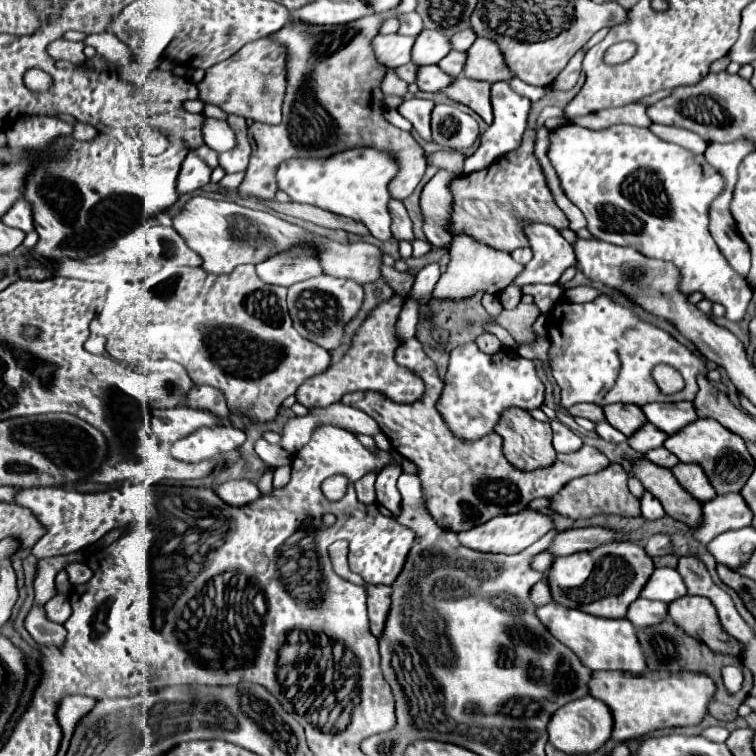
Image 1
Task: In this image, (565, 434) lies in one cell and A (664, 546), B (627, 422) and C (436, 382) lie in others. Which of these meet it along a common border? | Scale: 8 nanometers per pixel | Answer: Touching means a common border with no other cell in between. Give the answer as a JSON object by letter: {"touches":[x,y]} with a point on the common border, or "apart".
{"A":"apart","B":"apart","C":{"touches":[570,452]}}

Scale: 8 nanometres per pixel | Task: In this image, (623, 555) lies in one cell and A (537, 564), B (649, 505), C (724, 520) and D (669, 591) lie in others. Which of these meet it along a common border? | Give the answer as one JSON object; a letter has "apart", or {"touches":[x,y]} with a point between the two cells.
{"A":{"touches":[549,566]},"B":"apart","C":"apart","D":{"touches":[647,580]}}

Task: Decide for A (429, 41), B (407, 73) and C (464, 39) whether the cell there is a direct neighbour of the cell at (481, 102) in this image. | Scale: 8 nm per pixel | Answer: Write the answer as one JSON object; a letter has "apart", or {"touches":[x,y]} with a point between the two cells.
{"A":"apart","B":"apart","C":"apart"}

